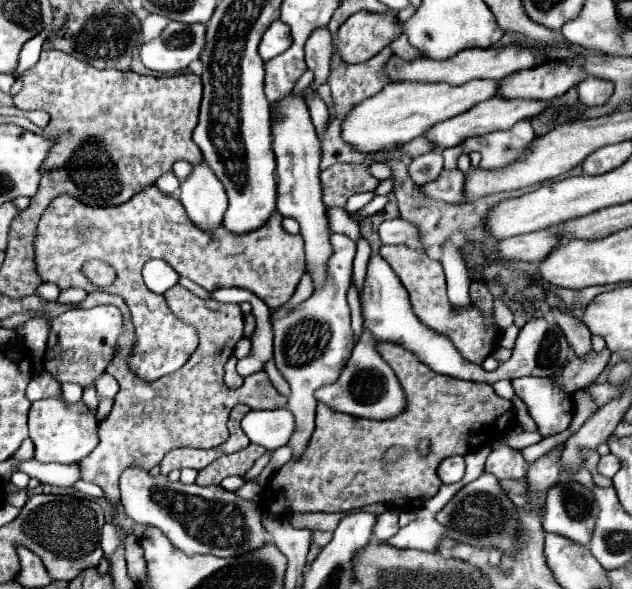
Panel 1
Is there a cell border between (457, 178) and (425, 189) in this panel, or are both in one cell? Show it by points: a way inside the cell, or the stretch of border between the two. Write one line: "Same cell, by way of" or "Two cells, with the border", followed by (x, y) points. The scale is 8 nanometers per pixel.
Same cell, by way of (453, 194)

